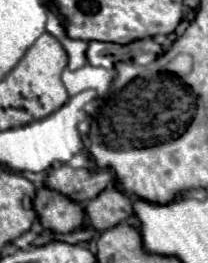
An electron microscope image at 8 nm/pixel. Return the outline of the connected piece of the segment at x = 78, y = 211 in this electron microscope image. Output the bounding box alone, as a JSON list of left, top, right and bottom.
[34,187,86,233]

